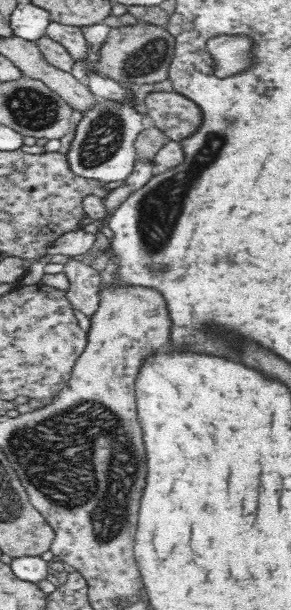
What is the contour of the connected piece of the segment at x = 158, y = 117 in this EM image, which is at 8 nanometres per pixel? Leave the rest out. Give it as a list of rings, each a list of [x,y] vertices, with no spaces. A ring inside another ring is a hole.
[[[151,92],[145,98],[148,116],[171,140],[188,139],[202,125],[200,107],[178,92]]]

